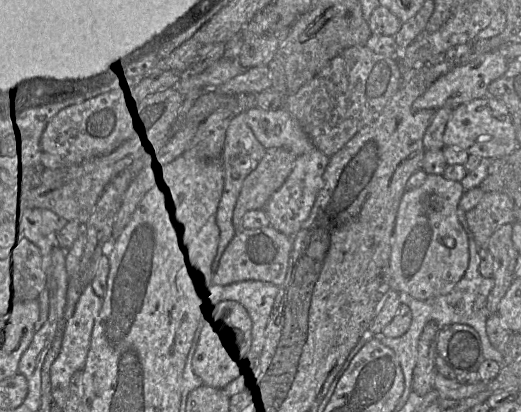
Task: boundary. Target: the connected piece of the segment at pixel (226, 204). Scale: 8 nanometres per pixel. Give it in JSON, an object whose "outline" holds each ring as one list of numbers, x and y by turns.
{"outline":[[246,112,236,115,230,121,227,128,221,156,225,181,223,192,217,207,217,224,220,230,219,245,215,257,217,267,223,252,239,228,239,225,235,225,233,222,233,212,241,191,242,183,244,182,242,179,245,179,258,166,265,153,266,149,261,142,257,140,247,122]]}

